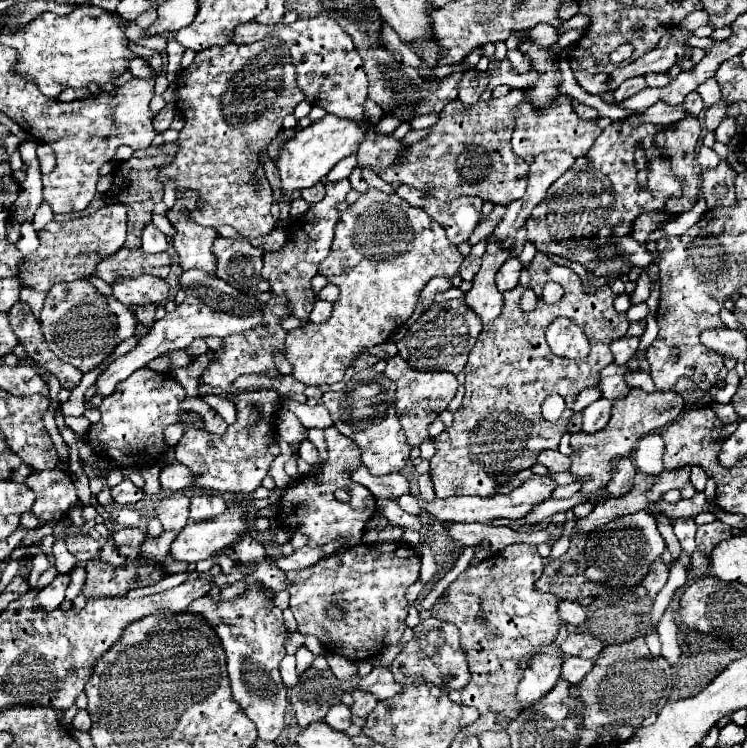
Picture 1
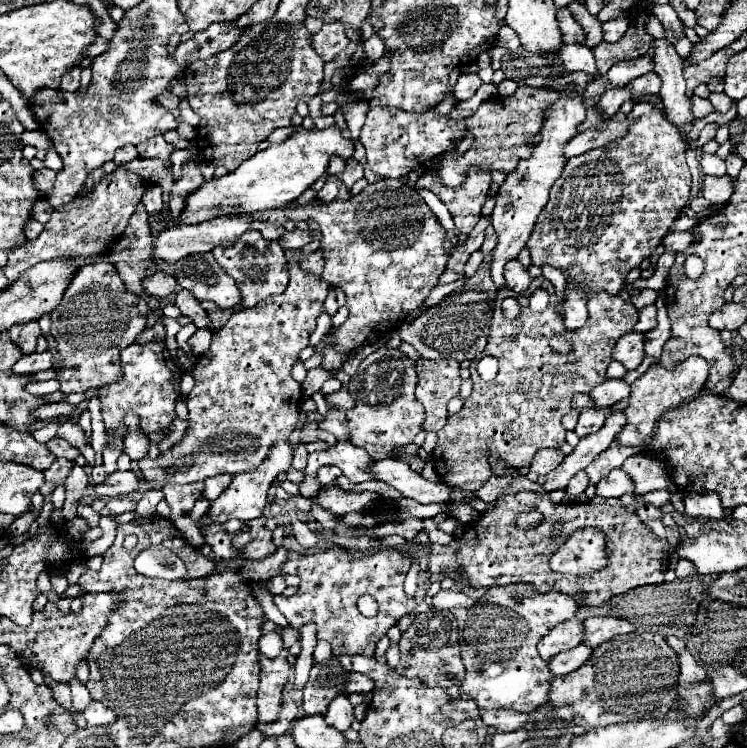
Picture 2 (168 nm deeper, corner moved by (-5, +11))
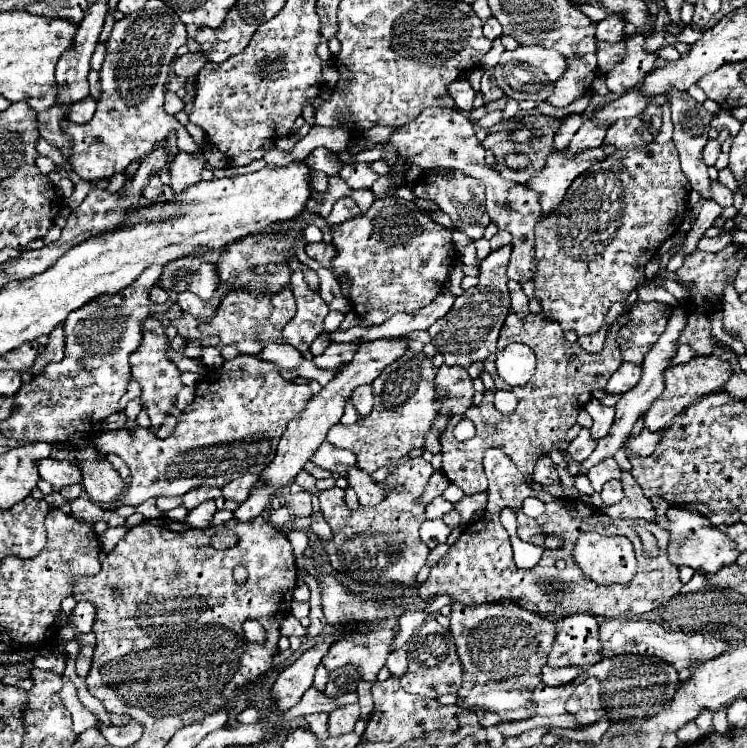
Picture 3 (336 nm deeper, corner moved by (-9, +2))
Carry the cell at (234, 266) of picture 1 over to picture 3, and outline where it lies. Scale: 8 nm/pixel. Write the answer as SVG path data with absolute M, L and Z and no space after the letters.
M291 287L279 295L263 295L263 297L249 295L247 291L233 291L223 297L217 315L211 321L205 323L183 313L179 319L171 321L171 325L175 325L177 333L187 341L197 339L201 347L223 349L225 345L235 345L239 349L243 347L241 351L247 351L247 355L257 355L261 351L261 341L263 347L269 343L285 343L285 339L281 337L281 329L289 323L289 319L293 319L293 313L295 313L295 299Z

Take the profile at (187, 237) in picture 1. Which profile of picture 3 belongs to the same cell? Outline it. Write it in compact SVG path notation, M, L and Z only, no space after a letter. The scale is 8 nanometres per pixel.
M197 149L193 153L177 153L173 161L169 163L169 173L171 173L171 189L175 195L183 193L189 185L195 185L201 181L201 171L205 167L205 157L203 149Z

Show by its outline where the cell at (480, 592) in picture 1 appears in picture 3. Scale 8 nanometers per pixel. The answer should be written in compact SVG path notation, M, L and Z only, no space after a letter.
M485 603L485 605L451 605L451 627L449 631L455 637L457 655L463 665L463 685L457 693L457 705L461 709L481 707L485 711L497 713L503 721L519 721L527 719L535 713L535 705L531 701L533 689L541 683L541 667L547 663L547 655L555 641L555 623L527 613L517 603Z

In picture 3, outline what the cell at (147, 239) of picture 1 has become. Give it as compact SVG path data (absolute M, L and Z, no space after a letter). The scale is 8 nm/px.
M155 175L155 177L149 179L149 185L145 185L143 197L145 197L145 199L157 199L157 197L161 197L161 193L163 193L163 183L161 183L159 177Z

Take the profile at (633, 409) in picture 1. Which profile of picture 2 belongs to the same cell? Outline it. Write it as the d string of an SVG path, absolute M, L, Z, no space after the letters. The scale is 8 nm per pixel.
M689 356L675 370L665 370L659 364L651 364L649 370L631 384L631 396L627 400L623 400L621 404L613 406L613 412L623 412L627 416L627 424L617 434L615 442L625 444L625 446L645 446L649 442L649 438L653 438L655 424L663 416L663 412L673 410L673 408L689 402L695 394L699 394L699 390L703 388L705 380L709 376L707 370L709 370L707 362L699 356Z

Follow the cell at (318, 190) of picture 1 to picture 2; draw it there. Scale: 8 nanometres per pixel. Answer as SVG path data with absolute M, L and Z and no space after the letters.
M327 174L327 180L325 180L323 188L317 192L317 198L323 200L323 202L333 202L337 198L347 200L347 198L351 198L351 194L335 174Z

